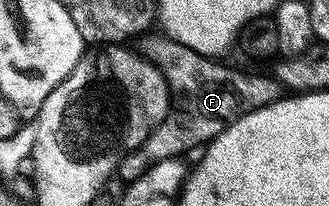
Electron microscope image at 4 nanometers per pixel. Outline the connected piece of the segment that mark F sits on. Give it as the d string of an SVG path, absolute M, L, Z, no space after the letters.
M156 35L143 41L139 51L163 74L176 110L170 111L167 122L155 126L152 134L118 164L116 175L122 176L125 182L139 178L139 174L155 166L155 162L181 158L192 148L200 149L216 138L228 124L263 106L271 106L283 96L283 85L276 75L260 76L257 72L228 68L221 64L225 62L220 59L199 54L191 50L191 46L183 46L167 35Z

